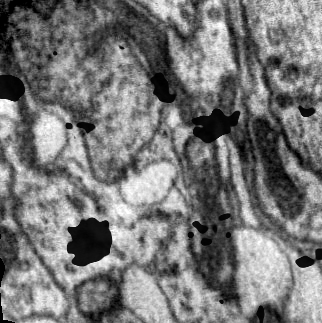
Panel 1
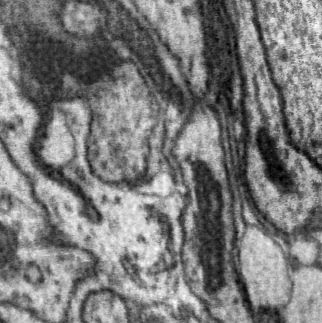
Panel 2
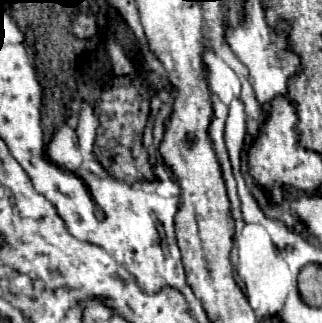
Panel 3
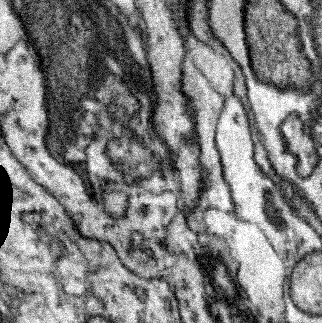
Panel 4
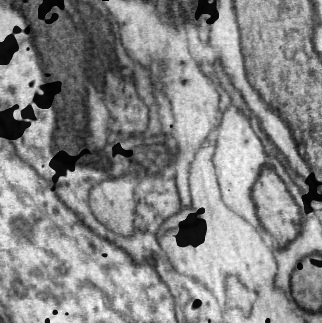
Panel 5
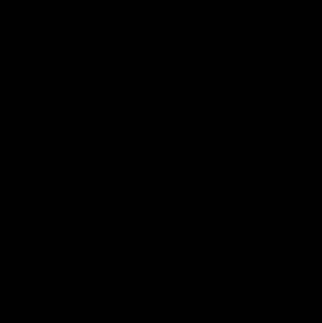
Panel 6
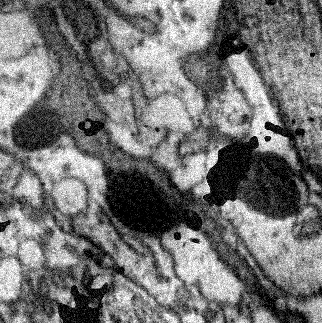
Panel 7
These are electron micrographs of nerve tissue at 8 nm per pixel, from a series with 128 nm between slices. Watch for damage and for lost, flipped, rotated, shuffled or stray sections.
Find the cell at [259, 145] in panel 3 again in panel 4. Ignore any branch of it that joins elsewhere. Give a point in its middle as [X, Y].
[299, 143]

